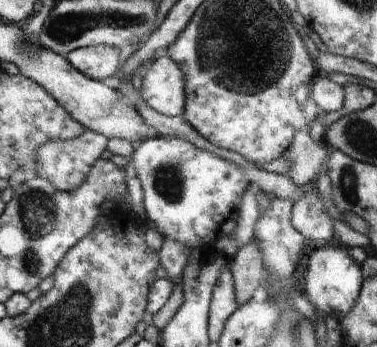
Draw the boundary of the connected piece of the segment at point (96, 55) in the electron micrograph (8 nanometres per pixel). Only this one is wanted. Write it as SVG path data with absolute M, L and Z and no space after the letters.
M90 46L71 51L65 59L77 71L95 81L116 76L120 69L120 52L110 46Z

